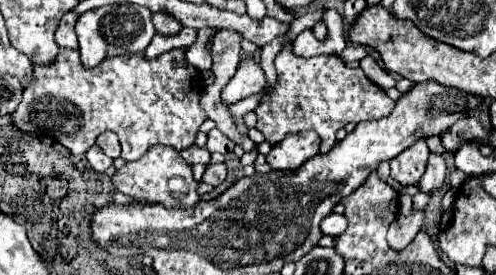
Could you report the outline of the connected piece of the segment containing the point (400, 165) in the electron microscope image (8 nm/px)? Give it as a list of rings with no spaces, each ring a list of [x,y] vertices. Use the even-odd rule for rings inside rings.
[[[420,139],[418,143],[414,143],[412,147],[408,147],[406,151],[402,151],[402,155],[396,155],[390,161],[390,177],[394,181],[398,181],[400,185],[418,185],[420,177],[426,171],[426,161],[428,161],[428,145],[424,139]]]

